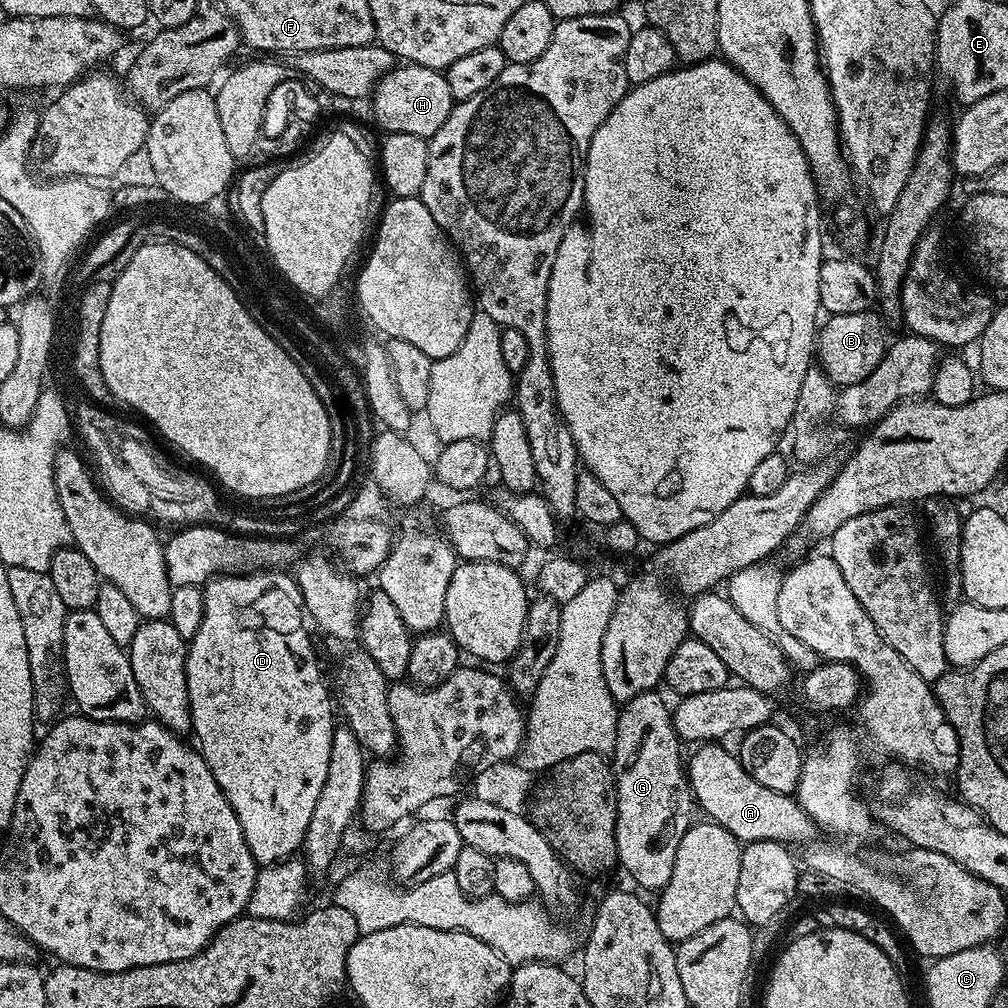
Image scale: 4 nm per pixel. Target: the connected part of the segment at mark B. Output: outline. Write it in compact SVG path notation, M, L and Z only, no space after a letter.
M879 311L859 312L858 314L838 314L828 316L819 325L814 356L818 366L827 374L833 385L843 386L862 382L883 358L886 341L884 342L884 324Z

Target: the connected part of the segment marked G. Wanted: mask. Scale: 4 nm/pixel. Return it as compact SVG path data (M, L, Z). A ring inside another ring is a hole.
M653 690L638 694L638 698L628 701L619 709L614 749L618 864L632 875L634 883L654 890L664 889L670 882L670 874L674 874L674 858L678 858L678 842L682 842L682 834L686 834L686 830L694 823L692 786L688 782L687 771L682 770L682 756L680 760L682 741L675 728L673 709L658 693L659 691Z

